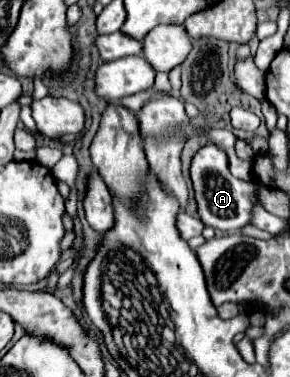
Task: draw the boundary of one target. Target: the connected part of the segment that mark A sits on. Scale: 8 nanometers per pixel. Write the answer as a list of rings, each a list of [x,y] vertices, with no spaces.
[[[215,144],[203,146],[193,156],[189,172],[191,172],[193,190],[195,190],[197,212],[199,212],[199,218],[205,226],[219,228],[223,232],[237,232],[241,226],[249,224],[249,220],[251,220],[249,210],[253,206],[253,186],[245,180],[235,178],[229,172],[227,154],[219,146],[215,146]]]

